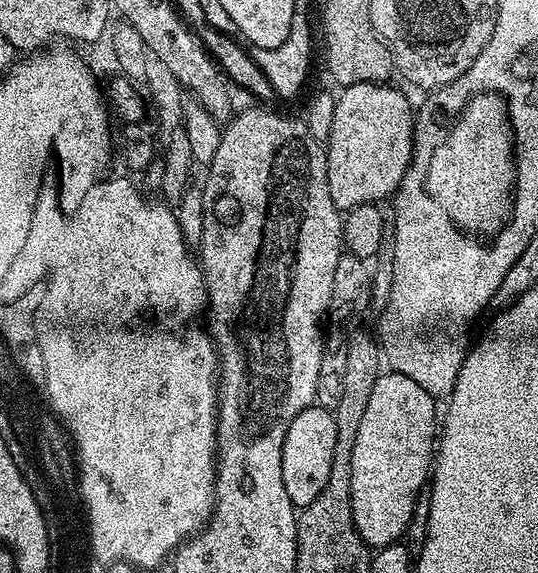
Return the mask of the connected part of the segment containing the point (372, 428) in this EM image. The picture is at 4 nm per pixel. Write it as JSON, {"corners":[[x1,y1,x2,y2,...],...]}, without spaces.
{"corners":[[383,372,372,387,356,443,352,447,352,519,360,539,371,550,403,540,414,517,418,492,425,490,436,456,436,426,440,413,434,410,436,398,428,395,408,375]]}

